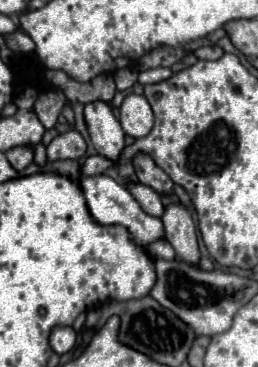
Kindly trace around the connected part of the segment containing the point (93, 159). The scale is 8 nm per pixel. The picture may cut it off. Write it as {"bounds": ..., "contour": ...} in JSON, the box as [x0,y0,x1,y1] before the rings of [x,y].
{"bounds":[82,154,112,178],"contour":[[[96,154],[96,156],[88,156],[86,162],[82,164],[82,178],[94,176],[94,174],[102,174],[102,172],[106,172],[110,166],[112,166],[112,162],[106,160],[106,158],[102,158],[102,156],[98,156],[98,154]]]}

